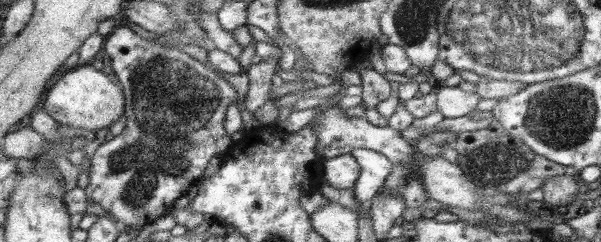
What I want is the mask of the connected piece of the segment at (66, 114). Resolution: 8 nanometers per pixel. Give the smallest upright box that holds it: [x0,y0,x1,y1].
[42,63,126,133]

